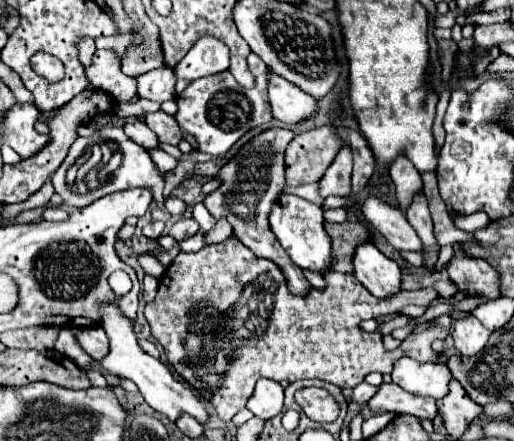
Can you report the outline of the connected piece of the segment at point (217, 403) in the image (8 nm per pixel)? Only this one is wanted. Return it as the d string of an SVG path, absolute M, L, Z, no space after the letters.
M230 236L220 244L204 246L202 250L192 254L180 252L160 278L158 296L150 304L146 304L144 316L150 324L152 336L164 346L168 362L190 386L194 386L214 406L216 416L222 422L230 422L230 418L238 410L246 408L246 402L252 396L254 386L260 378L272 378L272 380L318 378L336 384L338 388L354 388L370 372L390 374L392 364L400 356L410 356L418 362L438 362L442 358L440 352L432 350L432 343L436 338L446 338L450 331L440 325L429 326L420 333L414 333L406 340L402 340L398 350L386 352L382 346L382 334L364 332L360 328L360 322L366 318L396 314L400 312L400 308L408 304L432 304L438 294L450 298L452 294L456 294L456 288L450 282L446 270L428 272L420 276L404 274L402 290L414 290L414 292L398 292L398 296L390 296L390 300L378 300L370 292L366 292L366 288L358 282L354 274L342 276L338 272L326 272L324 280L326 280L324 290L312 288L306 296L296 296L286 288L286 280L274 262L254 256L254 252L242 246L238 238Z

